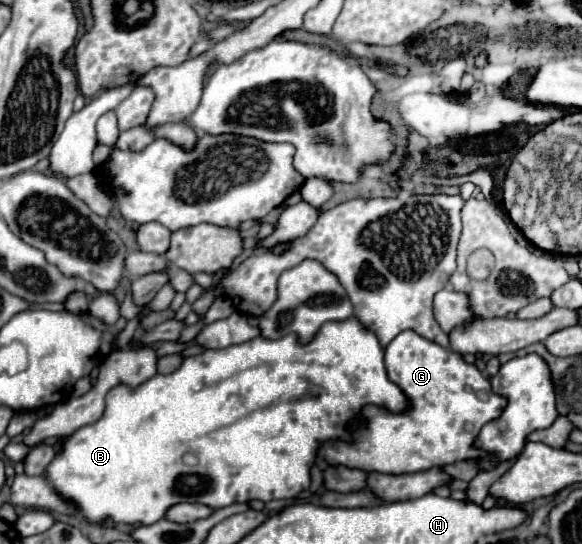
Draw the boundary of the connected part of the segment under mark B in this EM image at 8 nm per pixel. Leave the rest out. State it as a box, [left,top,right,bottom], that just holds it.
[47,316,407,524]

